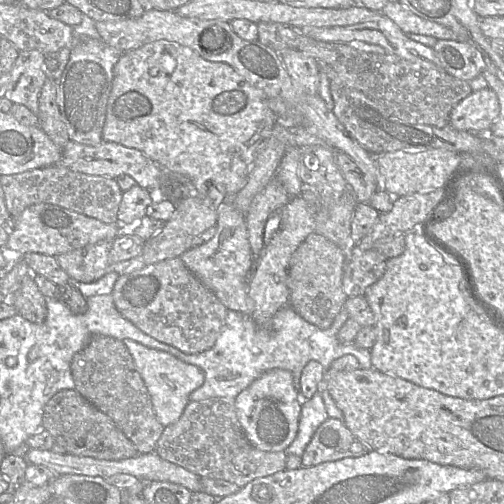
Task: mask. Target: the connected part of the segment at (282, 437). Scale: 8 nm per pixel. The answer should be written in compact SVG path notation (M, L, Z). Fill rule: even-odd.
M272 369L263 373L234 399L238 421L248 441L266 452L285 451L298 432L302 399L293 383L292 373L284 369Z

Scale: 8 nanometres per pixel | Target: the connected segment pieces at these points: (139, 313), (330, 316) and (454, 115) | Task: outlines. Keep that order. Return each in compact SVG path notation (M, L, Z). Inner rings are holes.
M180 257L120 276L112 296L124 318L148 336L186 354L211 349L226 323L228 309L195 277Z
M310 234L290 259L288 305L304 320L321 330L330 328L348 299L343 290L345 267L346 251L320 234Z
M486 87L472 91L452 109L450 124L460 131L489 133L499 115L498 97L490 87Z

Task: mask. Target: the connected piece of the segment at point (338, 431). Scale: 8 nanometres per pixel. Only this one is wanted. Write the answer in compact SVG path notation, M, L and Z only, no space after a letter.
M329 417L317 428L305 448L301 456L302 467L360 457L369 451L370 448L358 440L343 421Z

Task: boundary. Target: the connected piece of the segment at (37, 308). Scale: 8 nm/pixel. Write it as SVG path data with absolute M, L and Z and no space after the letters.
M32 273L21 280L9 300L30 322L41 323L47 316L46 297L39 290Z

